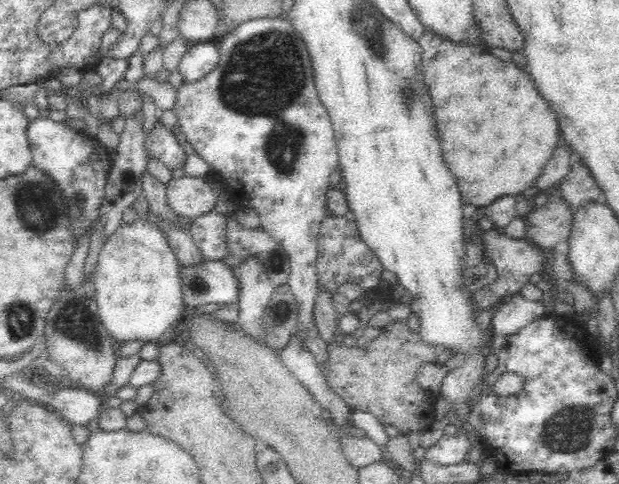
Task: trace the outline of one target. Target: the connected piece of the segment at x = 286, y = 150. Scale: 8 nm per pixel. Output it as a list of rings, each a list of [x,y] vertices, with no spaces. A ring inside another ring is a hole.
[[[265,16],[245,20],[217,43],[217,67],[199,81],[183,82],[179,86],[179,97],[173,111],[177,115],[184,142],[190,143],[195,153],[203,156],[211,169],[218,171],[224,186],[239,189],[243,203],[258,212],[261,229],[289,254],[292,269],[288,286],[298,307],[295,340],[320,362],[326,356],[329,344],[321,336],[314,318],[319,283],[316,255],[321,222],[328,213],[329,177],[338,167],[335,130],[315,87],[306,43],[289,18]]]

